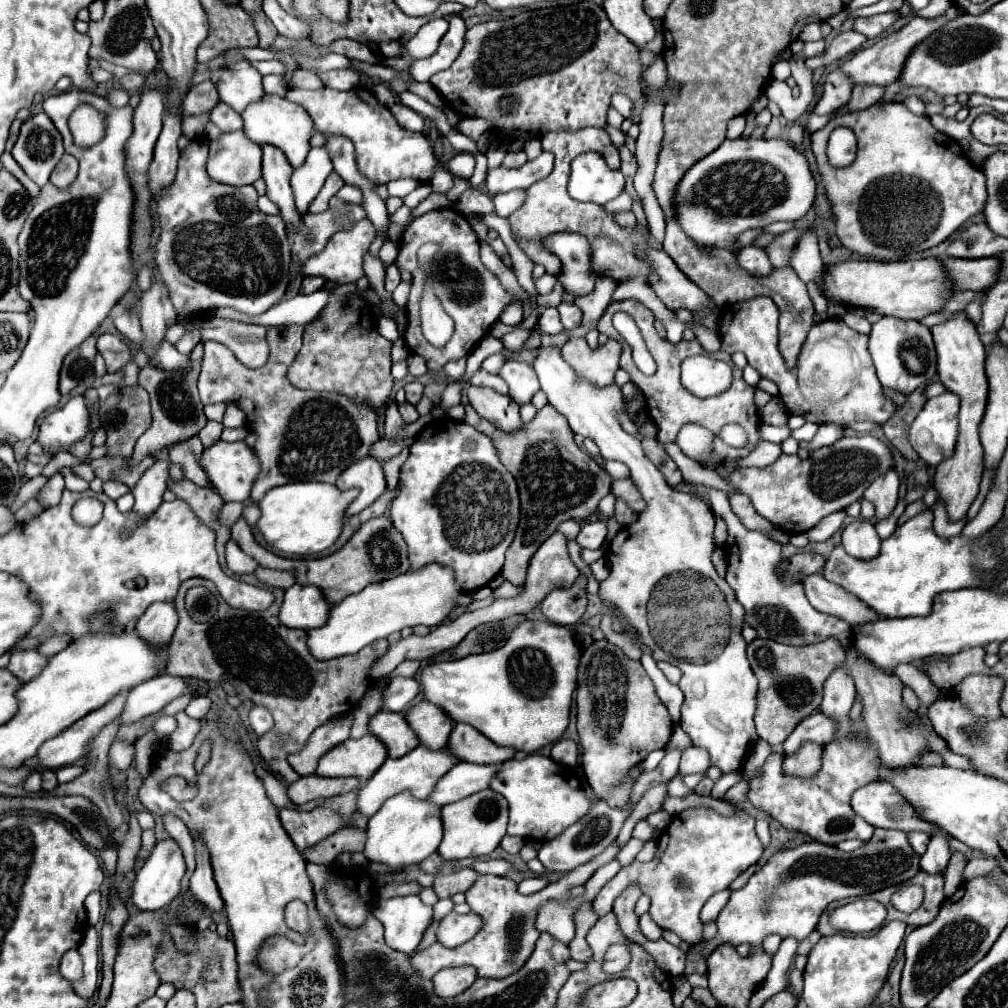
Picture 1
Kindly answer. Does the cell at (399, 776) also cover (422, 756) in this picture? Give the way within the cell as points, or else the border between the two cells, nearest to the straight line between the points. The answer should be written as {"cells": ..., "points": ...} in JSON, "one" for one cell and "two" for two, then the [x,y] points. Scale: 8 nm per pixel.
{"cells":"one","points":[[417,772]]}

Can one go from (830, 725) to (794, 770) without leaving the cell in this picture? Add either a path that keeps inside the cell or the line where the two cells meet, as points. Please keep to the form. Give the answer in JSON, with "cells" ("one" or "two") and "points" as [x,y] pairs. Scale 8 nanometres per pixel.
{"cells":"two","points":[[786,756],[794,754],[805,742],[808,741],[816,742],[817,744],[820,744],[823,747]]}

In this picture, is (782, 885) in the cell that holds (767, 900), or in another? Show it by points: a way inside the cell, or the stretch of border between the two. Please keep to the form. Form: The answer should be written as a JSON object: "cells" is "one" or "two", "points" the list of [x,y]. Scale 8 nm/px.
{"cells":"one","points":[[776,894]]}

